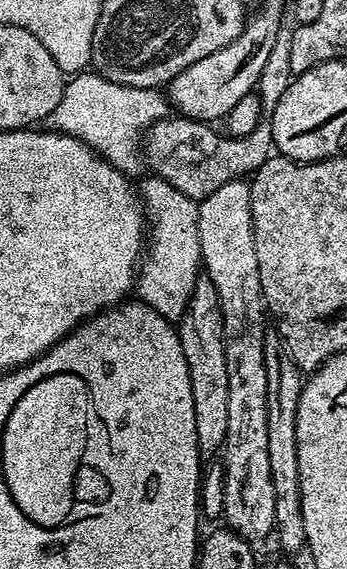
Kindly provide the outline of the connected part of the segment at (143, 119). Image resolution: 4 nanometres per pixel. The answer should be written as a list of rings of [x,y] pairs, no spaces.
[[[82,71],[64,84],[61,101],[45,120],[45,125],[48,130],[78,137],[114,168],[128,177],[135,177],[141,165],[143,167],[143,136],[153,124],[168,118],[170,111],[170,102],[158,88],[117,85],[94,71]]]

